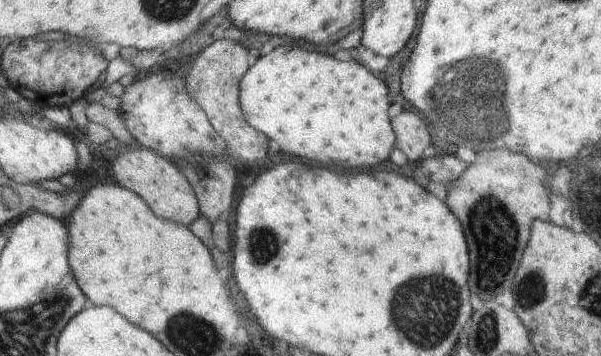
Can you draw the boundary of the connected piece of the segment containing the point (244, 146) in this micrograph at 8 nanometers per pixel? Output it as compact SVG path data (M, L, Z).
M216 40L202 52L197 52L188 78L189 92L194 95L200 107L203 107L208 119L212 119L216 131L227 141L226 155L232 159L244 160L248 164L266 159L268 145L268 137L248 123L240 103L241 81L250 69L250 53L252 52L244 49L242 41Z

